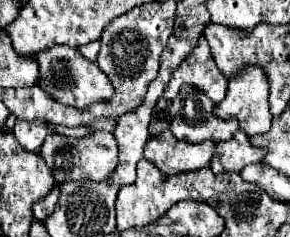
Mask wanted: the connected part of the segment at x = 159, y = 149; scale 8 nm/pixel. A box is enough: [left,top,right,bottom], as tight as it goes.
[145,131,215,175]

